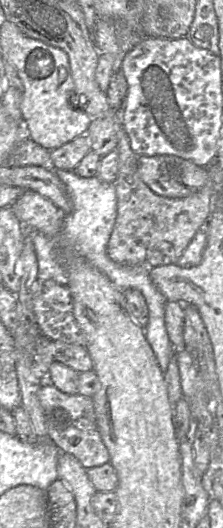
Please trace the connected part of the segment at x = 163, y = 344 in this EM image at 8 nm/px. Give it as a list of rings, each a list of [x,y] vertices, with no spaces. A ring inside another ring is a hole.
[[[54,170],[66,187],[72,204],[72,211],[65,215],[62,229],[57,237],[47,237],[36,231],[26,231],[27,237],[30,238],[34,246],[38,263],[38,279],[53,280],[62,286],[67,286],[68,272],[64,256],[78,256],[104,273],[121,291],[138,290],[142,294],[148,309],[148,321],[143,328],[145,338],[164,374],[169,362],[174,359],[176,354],[165,327],[165,305],[168,301],[152,283],[149,276],[151,267],[146,261],[134,266],[122,265],[112,261],[106,252],[117,216],[115,185],[101,181],[96,176],[81,177],[74,170]]]

